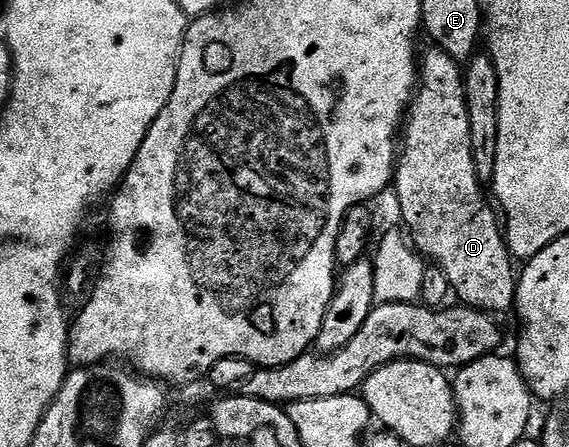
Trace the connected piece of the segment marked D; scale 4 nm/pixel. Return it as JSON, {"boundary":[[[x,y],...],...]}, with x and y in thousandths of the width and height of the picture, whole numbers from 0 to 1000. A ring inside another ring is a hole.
{"boundary":[[[756,103],[752,112],[736,141],[736,192],[715,242],[708,336],[694,376],[698,454],[705,461],[710,515],[735,564],[782,606],[794,658],[801,667],[805,660],[815,685],[861,700],[900,698],[909,673],[912,615],[905,597],[902,606],[905,582],[884,523],[882,492],[872,470],[866,474],[859,465],[852,427],[845,421],[851,418],[849,405],[838,394],[835,351],[828,338],[828,271],[821,253],[814,150],[768,105]]]}

